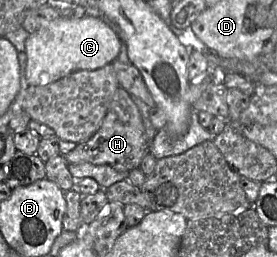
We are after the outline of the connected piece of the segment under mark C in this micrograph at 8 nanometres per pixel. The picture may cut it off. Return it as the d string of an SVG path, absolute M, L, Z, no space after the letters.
M60 16L26 39L26 80L32 86L45 86L76 71L102 68L117 59L120 48L119 37L101 17Z

